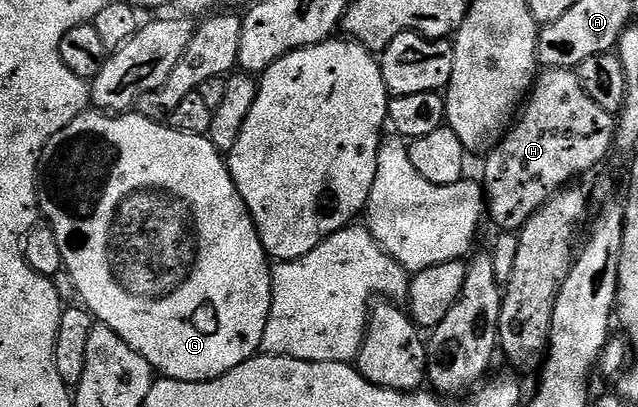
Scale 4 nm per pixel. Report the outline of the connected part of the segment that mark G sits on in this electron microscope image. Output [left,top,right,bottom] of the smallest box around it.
[38,111,272,381]

